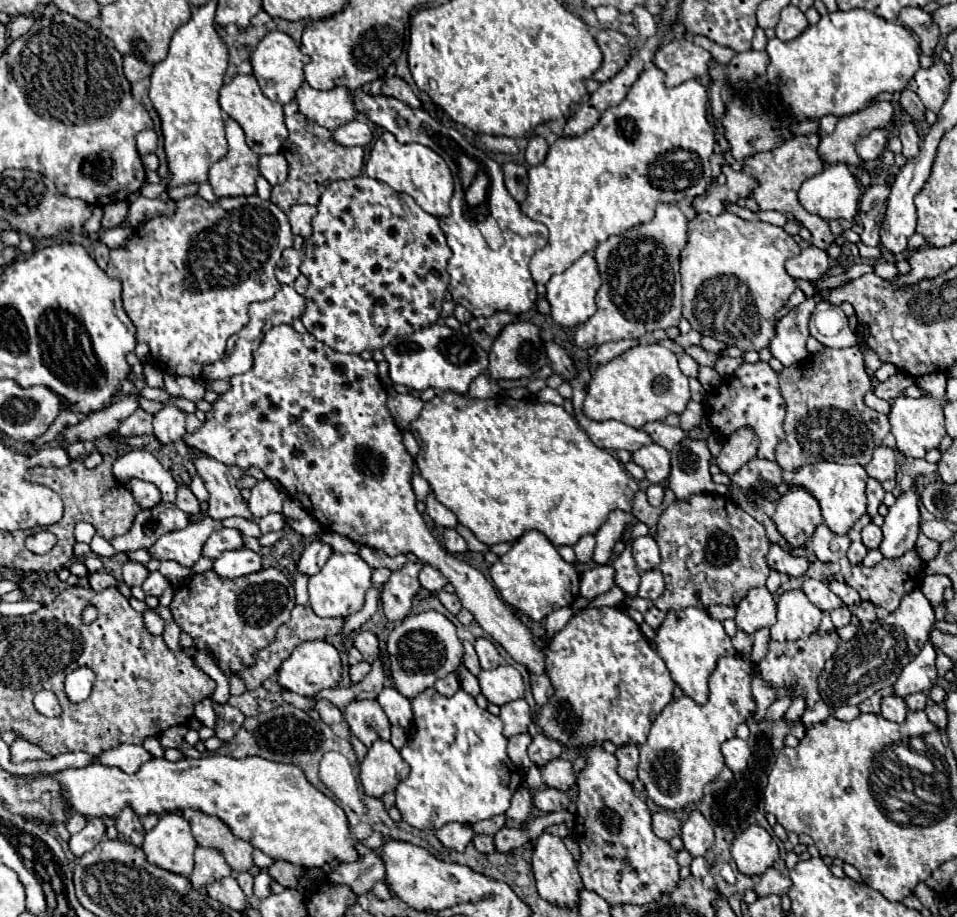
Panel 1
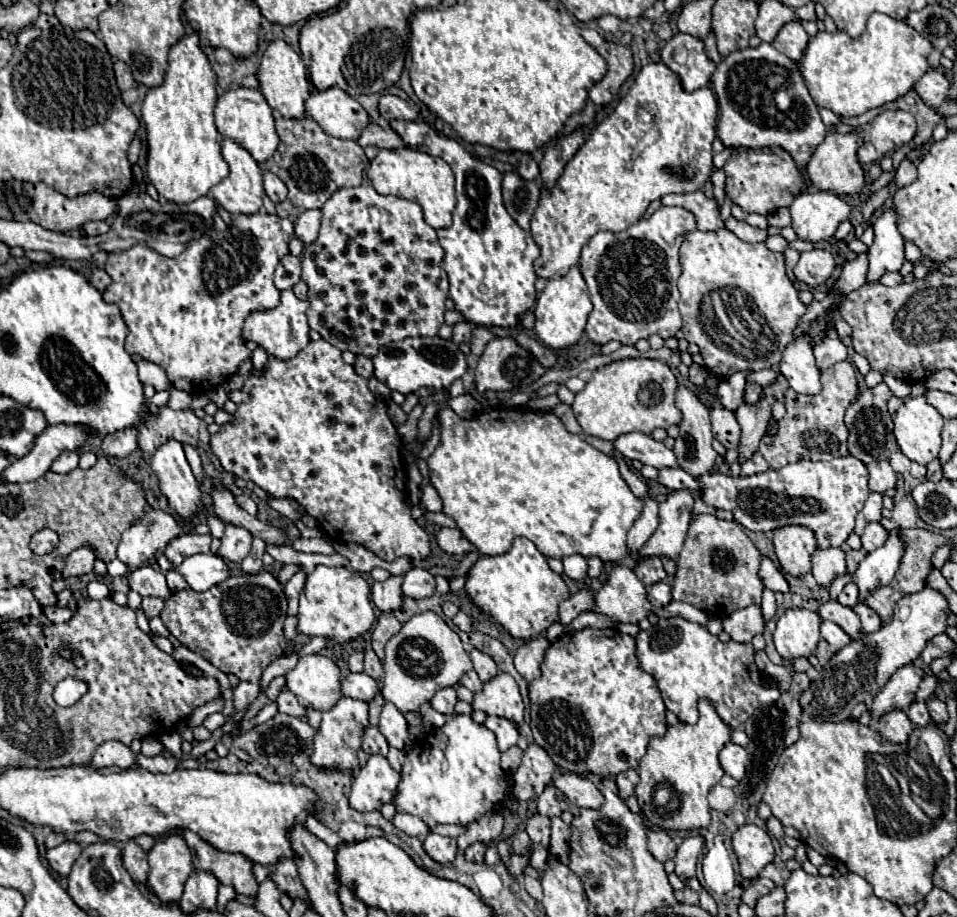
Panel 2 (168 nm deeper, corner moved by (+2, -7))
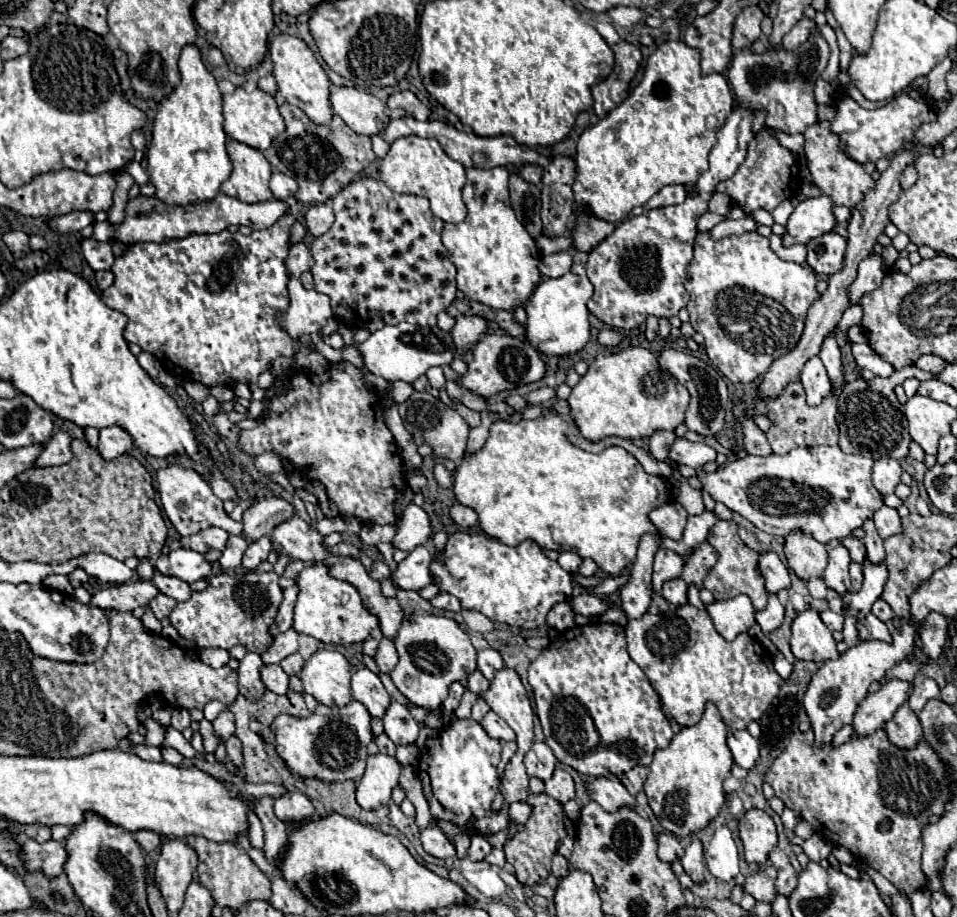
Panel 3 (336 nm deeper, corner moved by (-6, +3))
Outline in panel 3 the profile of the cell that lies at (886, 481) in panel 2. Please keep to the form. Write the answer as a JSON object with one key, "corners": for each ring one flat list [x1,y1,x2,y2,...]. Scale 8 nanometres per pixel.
{"corners":[[894,458,876,460,874,472,872,472,872,484,882,496,892,494,894,488,900,484,900,474,902,474,902,468,900,468,898,460,894,460]]}

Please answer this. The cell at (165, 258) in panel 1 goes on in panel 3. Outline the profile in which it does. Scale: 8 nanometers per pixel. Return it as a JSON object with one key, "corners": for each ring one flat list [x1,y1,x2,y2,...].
{"corners":[[286,212,276,224,264,230,254,230,250,236,222,230,218,234,172,238,162,244,138,242,128,246,126,254,116,258,112,266,114,284,102,292,102,300,106,306,126,314,128,324,124,328,124,338,154,354,174,376,200,382,208,388,234,386,238,382,248,386,252,382,256,384,258,376,266,372,276,358,294,358,304,346,302,340,292,338,276,320,278,314,284,314,290,306,284,260,288,256,288,234,294,222,296,218]]}

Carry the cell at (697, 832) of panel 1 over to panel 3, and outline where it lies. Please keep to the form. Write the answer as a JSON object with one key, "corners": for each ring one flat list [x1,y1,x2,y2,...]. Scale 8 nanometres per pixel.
{"corners":[[698,838,692,840,692,844,686,848,684,856,682,856,682,866,686,870,686,874,694,880,694,884,702,884,704,882,704,854,702,854,702,842]]}

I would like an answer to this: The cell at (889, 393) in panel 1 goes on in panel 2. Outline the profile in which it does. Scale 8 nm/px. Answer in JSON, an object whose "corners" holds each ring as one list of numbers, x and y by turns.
{"corners":[[882,382,862,392,858,400,846,410,844,424,846,428,850,428,850,454,862,460,864,464,874,462,874,460,888,460,890,454,898,448,894,434,892,434,892,418,886,410,886,402,890,400,890,396,892,396,890,388]]}

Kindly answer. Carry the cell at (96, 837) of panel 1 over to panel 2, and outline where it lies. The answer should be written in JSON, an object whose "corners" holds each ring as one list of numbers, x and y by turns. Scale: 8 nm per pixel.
{"corners":[[66,840,64,844,60,844,60,846,52,848,52,850,48,850,48,856,46,856,46,858,48,858,50,866,52,866,58,874,68,876,72,864,74,864,76,858,82,854,82,850,84,850,84,846,82,846,80,842,76,842,76,840]]}

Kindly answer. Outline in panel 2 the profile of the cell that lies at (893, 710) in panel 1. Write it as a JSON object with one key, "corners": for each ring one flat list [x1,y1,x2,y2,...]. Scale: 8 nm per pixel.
{"corners":[[892,710,884,716,880,716,874,724,874,730,878,730,886,740,894,742,894,744,902,744,908,740,910,732,912,732,912,722,906,716,904,710]]}

